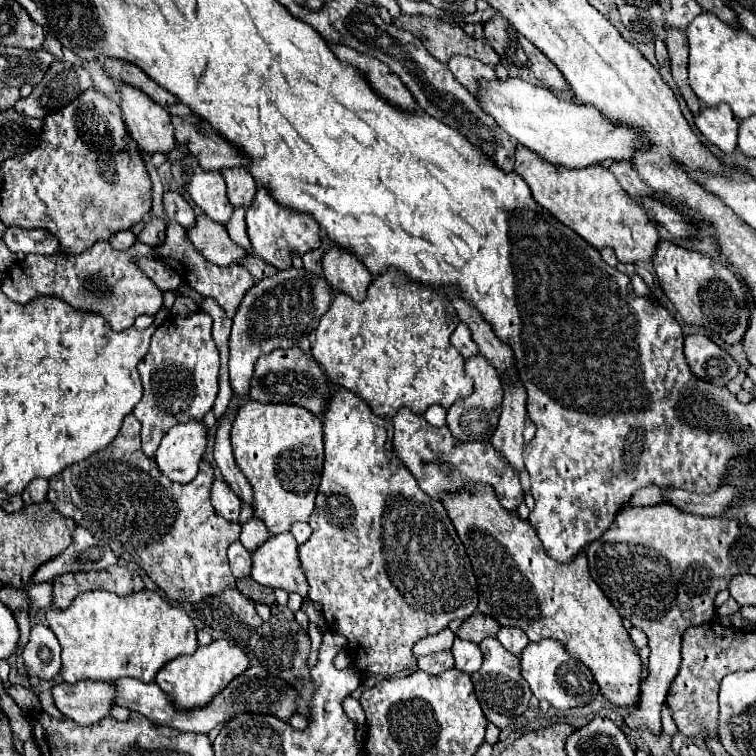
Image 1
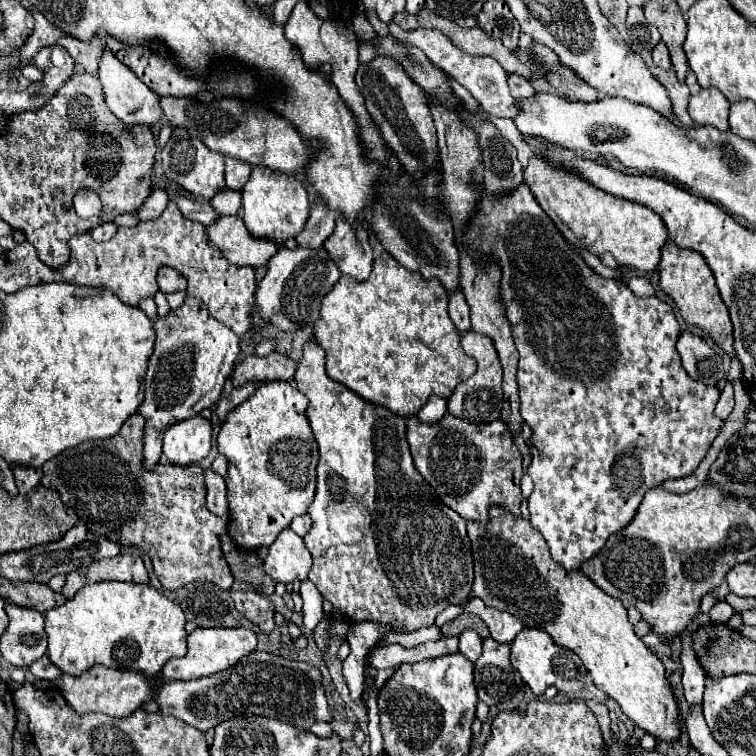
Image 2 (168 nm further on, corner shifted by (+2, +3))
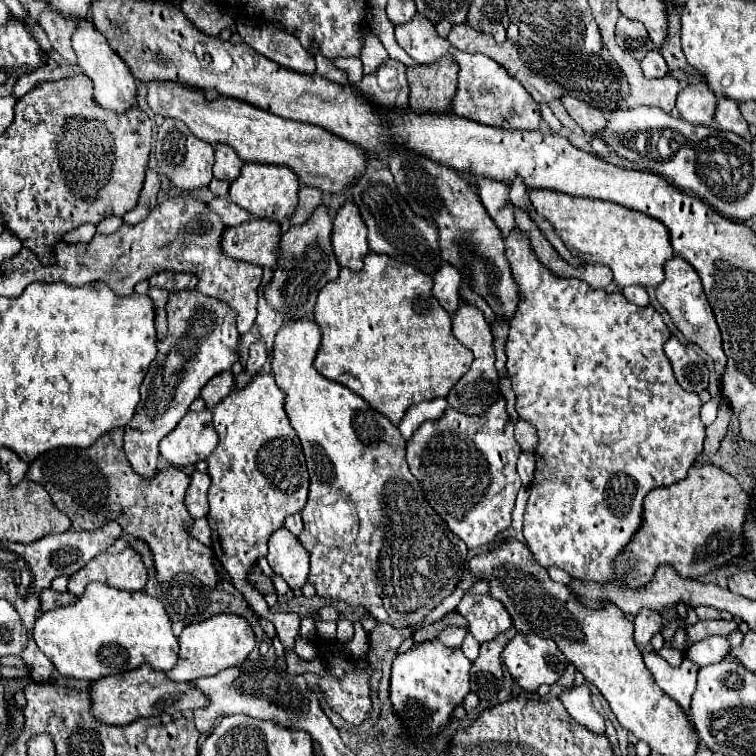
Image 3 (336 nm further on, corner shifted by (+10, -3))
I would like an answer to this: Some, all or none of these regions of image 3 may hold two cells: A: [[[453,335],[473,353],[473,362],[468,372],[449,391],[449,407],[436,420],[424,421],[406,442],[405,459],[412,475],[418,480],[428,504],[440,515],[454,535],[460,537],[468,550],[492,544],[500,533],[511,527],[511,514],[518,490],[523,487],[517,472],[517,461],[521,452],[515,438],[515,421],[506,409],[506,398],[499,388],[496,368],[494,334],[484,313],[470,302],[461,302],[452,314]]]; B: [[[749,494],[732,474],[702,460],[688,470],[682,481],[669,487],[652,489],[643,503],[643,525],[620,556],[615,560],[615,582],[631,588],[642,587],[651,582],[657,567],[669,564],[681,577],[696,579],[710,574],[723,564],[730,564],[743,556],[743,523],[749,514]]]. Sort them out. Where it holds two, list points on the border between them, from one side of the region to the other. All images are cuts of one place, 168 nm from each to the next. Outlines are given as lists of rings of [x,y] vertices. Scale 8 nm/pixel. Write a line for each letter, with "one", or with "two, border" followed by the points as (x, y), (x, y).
A: two, border (500, 393), (484, 412), (467, 413), (451, 406), (449, 407)
B: one

